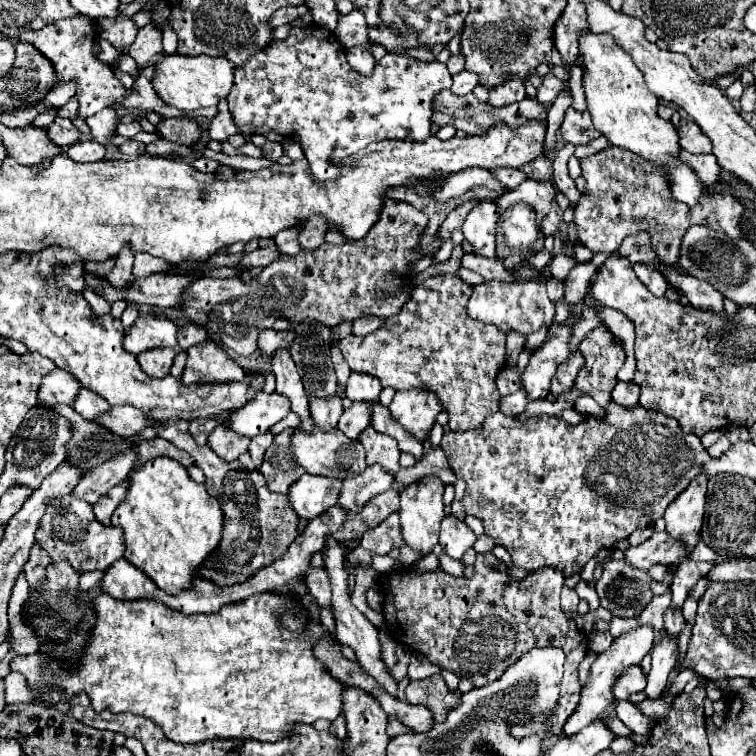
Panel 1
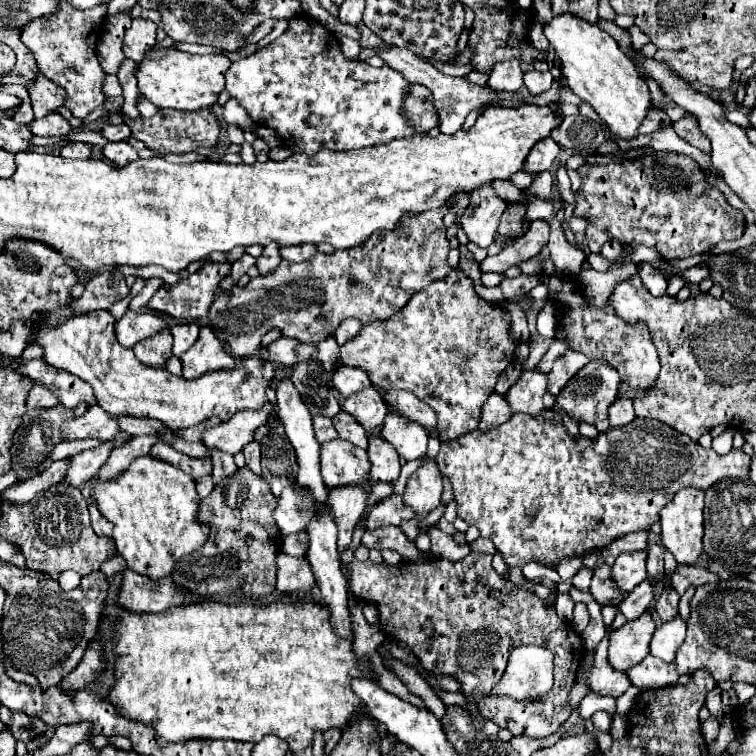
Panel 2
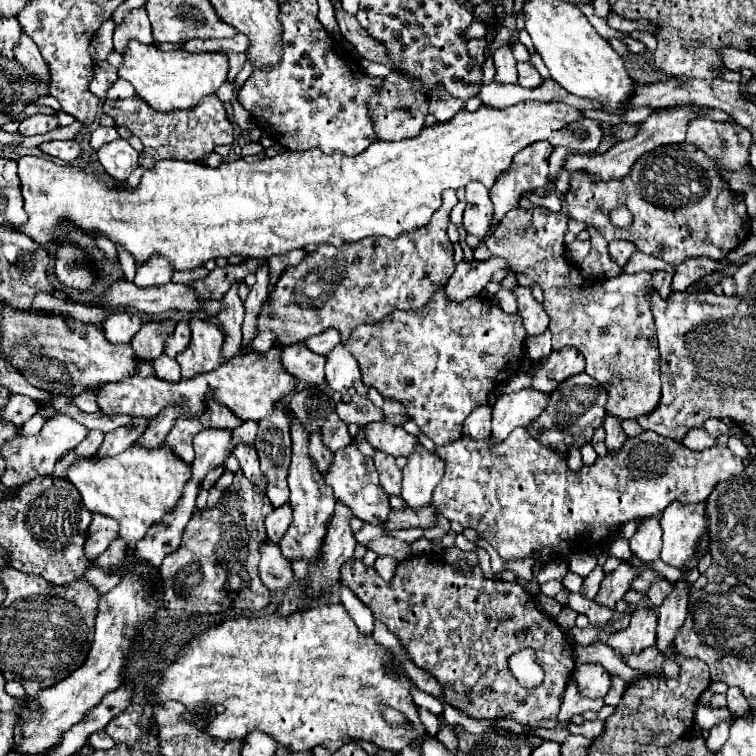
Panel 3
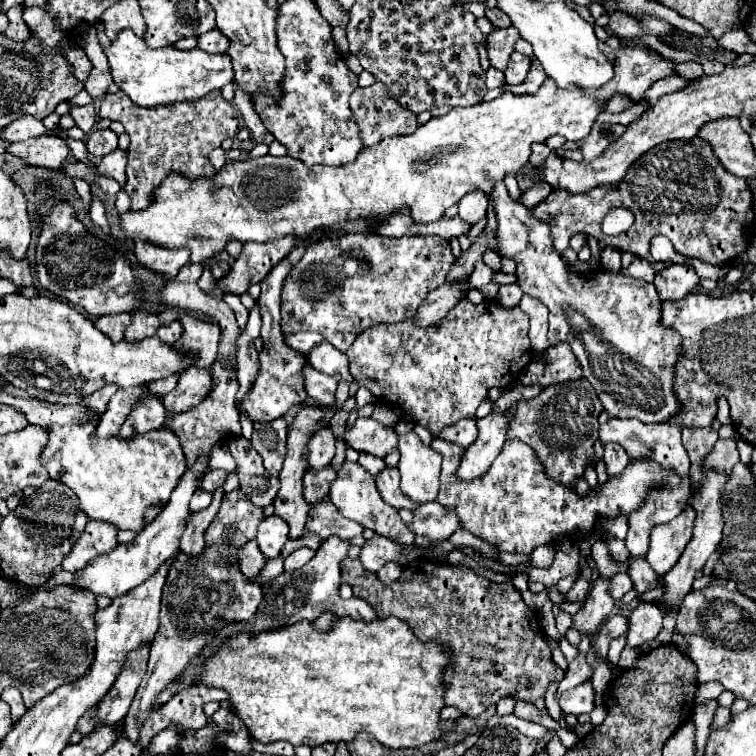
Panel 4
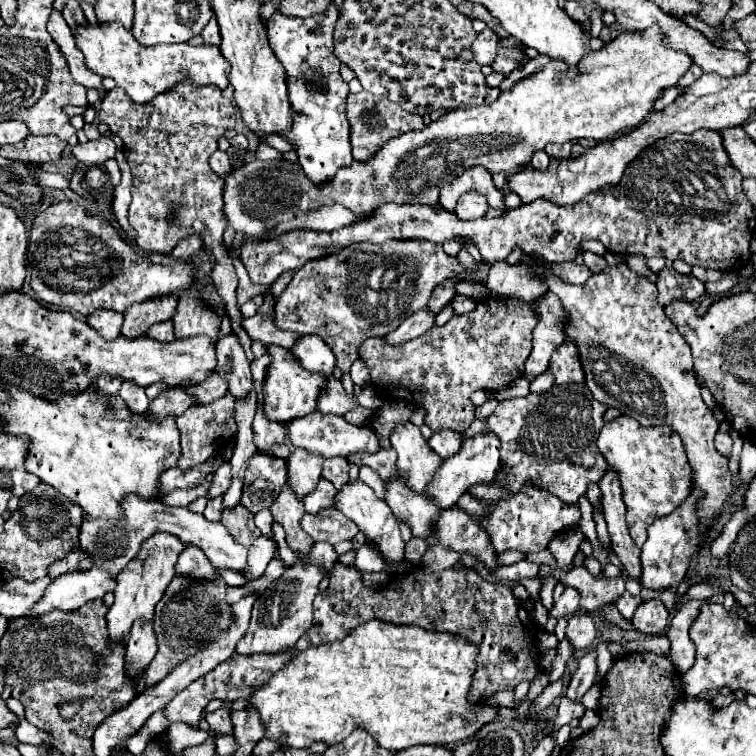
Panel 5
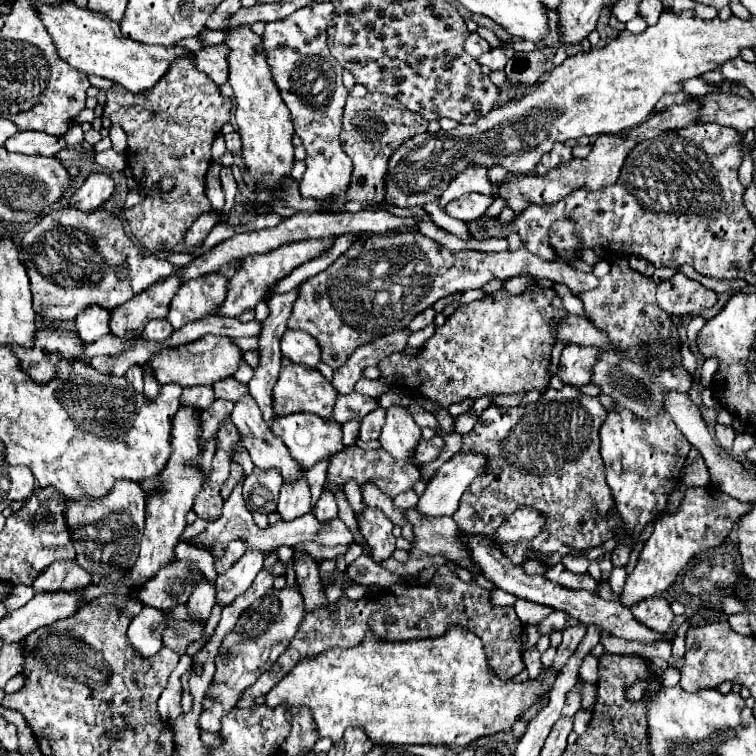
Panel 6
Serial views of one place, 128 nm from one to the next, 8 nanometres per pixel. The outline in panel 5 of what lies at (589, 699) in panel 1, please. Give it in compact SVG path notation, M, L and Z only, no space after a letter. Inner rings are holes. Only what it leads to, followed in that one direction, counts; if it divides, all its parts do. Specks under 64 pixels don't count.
M646 600L642 602L634 616L632 616L632 624L638 632L642 632L644 636L658 636L666 630L670 620L670 612L664 606L664 602L660 600Z

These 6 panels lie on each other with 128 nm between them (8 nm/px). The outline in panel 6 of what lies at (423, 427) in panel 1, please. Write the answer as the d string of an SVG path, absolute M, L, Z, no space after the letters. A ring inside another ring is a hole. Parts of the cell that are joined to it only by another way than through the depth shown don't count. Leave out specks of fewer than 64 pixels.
M300 412L300 414L288 414L288 416L274 416L270 430L286 444L286 448L290 450L290 456L302 466L302 468L310 468L314 466L318 460L328 458L340 450L344 450L342 444L342 426L336 424L334 420L324 420L316 414L308 414L308 412Z

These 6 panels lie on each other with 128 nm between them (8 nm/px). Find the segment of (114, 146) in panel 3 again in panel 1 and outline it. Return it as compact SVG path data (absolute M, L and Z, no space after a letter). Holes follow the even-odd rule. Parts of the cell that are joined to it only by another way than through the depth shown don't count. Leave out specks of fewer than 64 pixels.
M130 140L130 142L122 144L118 150L120 150L122 154L126 154L126 156L132 156L132 158L136 158L136 156L142 156L142 154L144 154L144 144Z

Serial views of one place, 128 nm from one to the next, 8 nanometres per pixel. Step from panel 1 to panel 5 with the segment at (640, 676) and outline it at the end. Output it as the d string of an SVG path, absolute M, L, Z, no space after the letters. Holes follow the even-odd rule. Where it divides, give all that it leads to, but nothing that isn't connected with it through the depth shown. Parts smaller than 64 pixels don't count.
M566 696L560 698L558 704L558 714L554 718L554 726L552 726L552 734L558 732L564 724L570 724L574 718L580 718L584 714L584 706L580 702L572 702Z

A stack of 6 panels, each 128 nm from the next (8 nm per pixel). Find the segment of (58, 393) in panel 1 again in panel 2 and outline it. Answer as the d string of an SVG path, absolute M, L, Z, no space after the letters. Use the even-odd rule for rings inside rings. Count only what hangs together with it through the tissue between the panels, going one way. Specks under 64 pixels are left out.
M34 386L32 392L28 392L28 400L26 400L26 410L34 410L34 408L52 408L56 406L58 400L52 396L52 392L44 386Z

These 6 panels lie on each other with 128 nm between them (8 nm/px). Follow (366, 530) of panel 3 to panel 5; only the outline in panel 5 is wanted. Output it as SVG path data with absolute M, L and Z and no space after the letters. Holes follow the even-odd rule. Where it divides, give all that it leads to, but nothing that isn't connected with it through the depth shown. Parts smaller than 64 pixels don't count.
M336 508L322 510L320 514L304 514L302 530L314 538L314 542L330 542L338 544L342 540L352 540L358 534L358 526L348 520Z

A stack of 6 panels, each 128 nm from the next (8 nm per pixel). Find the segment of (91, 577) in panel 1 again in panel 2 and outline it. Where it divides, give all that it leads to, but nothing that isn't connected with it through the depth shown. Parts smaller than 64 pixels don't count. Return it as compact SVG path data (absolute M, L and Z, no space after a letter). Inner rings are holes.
M117 554L117 556L115 556L117 558L117 560L115 561L112 561L111 560L108 560L108 561L105 561L103 564L102 564L102 567L100 569L100 571L102 573L106 573L105 575L109 576L109 575L115 575L113 573L120 573L122 572L123 570L121 570L121 563L123 563L124 561L124 570L126 569L126 561L124 560L124 558L122 556L120 556L119 554Z

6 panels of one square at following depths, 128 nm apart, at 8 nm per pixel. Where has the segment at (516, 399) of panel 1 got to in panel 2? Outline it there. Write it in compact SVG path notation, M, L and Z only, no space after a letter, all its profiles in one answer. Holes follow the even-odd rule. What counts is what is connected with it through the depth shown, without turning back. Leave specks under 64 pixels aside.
M492 394L486 402L484 402L484 408L480 412L480 424L478 424L478 430L492 430L500 424L504 424L508 418L510 418L510 408L508 408L508 402L504 396L500 394Z

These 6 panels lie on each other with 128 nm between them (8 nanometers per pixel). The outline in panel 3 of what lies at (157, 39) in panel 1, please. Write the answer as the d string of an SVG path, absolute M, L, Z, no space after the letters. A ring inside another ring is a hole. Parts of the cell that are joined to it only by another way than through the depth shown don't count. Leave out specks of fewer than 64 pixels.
M144 8L130 10L122 24L114 30L114 50L124 52L128 40L136 38L142 44L152 44L152 26Z

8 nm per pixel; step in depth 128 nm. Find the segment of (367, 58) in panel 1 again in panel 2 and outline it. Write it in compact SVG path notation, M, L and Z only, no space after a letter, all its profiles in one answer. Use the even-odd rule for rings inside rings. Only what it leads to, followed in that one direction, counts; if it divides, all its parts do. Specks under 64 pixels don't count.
M340 38L340 48L342 48L342 52L344 52L344 56L346 58L350 58L350 60L358 60L358 54L360 54L360 44L356 42L356 40L352 40L352 38Z

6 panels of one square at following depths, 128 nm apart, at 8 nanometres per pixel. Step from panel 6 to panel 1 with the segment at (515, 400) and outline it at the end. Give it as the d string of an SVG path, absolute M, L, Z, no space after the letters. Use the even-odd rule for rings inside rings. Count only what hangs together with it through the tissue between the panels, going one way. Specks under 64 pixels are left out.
M464 254L462 258L462 266L472 270L472 272L478 272L484 276L484 280L500 280L500 282L512 282L512 280L518 280L516 276L512 276L512 272L508 272L500 260L496 258L484 258L484 256L478 256L478 254Z

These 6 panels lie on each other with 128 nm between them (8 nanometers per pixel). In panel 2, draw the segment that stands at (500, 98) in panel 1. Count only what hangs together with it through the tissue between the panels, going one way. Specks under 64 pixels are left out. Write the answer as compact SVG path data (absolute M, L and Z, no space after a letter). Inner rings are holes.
M510 60L510 62L494 64L494 68L490 72L488 86L492 90L496 90L496 92L516 92L518 88L522 88L524 82L522 82L520 62L518 60Z

